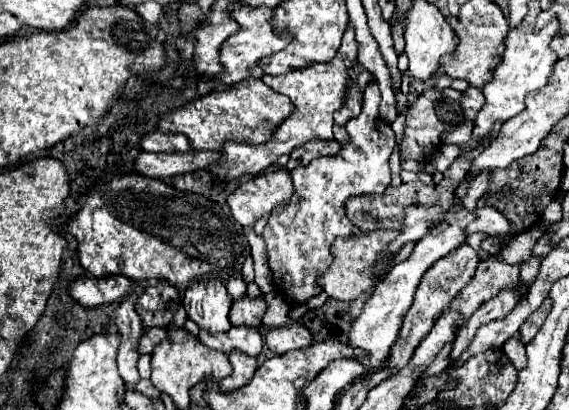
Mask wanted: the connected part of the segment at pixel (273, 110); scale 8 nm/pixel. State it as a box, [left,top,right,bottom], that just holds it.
[158,79,294,151]

